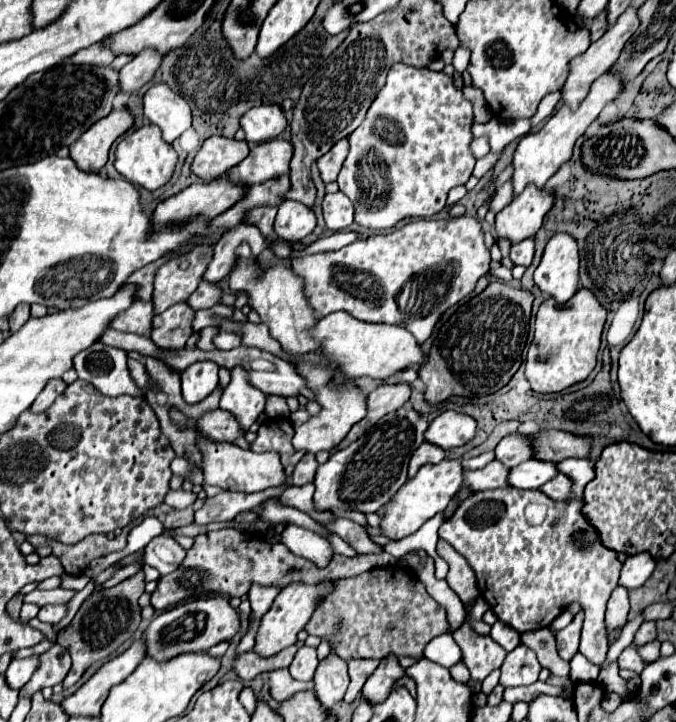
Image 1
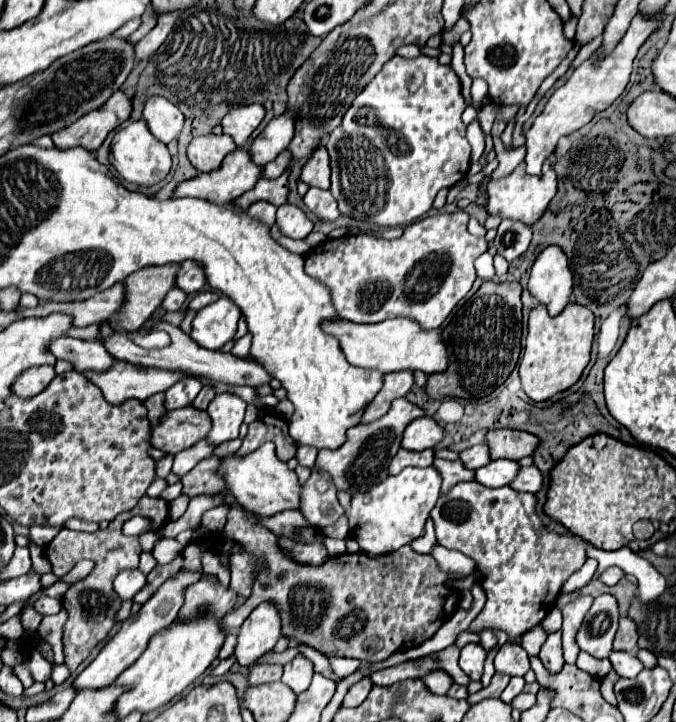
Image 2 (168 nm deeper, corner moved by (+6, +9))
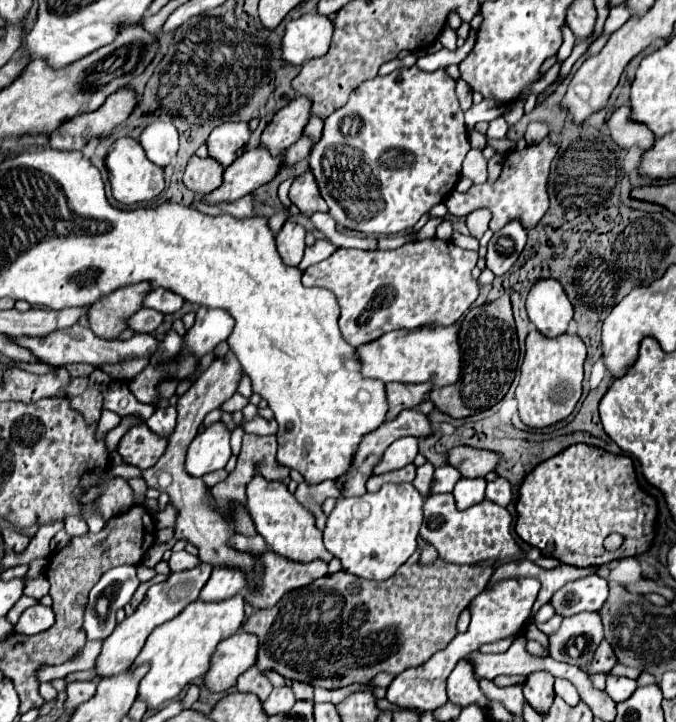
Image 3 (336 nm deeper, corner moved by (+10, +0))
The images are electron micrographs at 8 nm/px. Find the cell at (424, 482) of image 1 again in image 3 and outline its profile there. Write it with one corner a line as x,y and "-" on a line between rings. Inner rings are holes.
388,483
388,485
382,485
380,491
376,491
376,493
362,493
362,495
354,495
354,497
342,497
342,489
340,490
341,495
338,498
338,501
336,501
332,513
328,515
328,519
326,519
326,527
324,527
324,531
322,531
324,547
326,547
336,559
340,559
340,563
342,563
342,571
346,571
346,573
352,573
352,575
356,575
356,577
364,577
364,579
374,579
374,581
384,581
384,579
392,577
392,575
398,571
398,567
404,565
404,563
408,561
408,557
416,551
418,529
420,529
420,525
422,525
422,505
424,505
424,497
412,487
412,483
400,483
400,485
396,485
396,483

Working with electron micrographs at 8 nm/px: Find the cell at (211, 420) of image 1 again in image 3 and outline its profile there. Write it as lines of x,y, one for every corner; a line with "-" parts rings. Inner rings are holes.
138,423
120,439
116,451
124,463
148,469
158,461
160,453
164,453
164,445
166,437
156,437
154,433
148,433
146,423

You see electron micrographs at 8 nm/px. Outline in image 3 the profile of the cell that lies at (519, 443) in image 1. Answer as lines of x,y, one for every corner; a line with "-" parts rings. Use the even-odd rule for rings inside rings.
450,465
438,467
434,471
430,495
434,495
434,493
450,493
454,489
454,485
456,485
458,479
460,479
460,473
456,473
456,469
452,469

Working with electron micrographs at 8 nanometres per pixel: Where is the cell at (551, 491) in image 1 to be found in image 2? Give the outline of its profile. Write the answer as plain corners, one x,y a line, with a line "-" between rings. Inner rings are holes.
524,466
520,470
520,476
510,484
518,492
538,492
544,484
544,474
536,466

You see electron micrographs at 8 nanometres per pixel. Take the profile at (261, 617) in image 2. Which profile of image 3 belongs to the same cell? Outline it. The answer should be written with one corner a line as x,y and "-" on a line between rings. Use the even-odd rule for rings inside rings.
238,631
232,637
218,643
212,653
210,667
204,673
204,687
218,693
236,685
236,679
254,665
256,661
256,637

